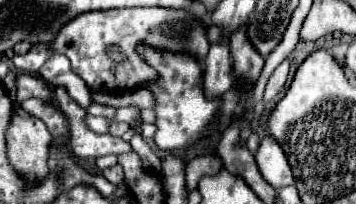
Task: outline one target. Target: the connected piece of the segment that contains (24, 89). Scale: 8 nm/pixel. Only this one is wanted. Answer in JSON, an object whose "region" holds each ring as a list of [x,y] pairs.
{"region":[[[19,73],[17,75],[17,99],[23,101],[29,97],[39,97],[39,99],[45,99],[47,103],[53,103],[53,93],[41,77],[29,75],[29,73]]]}

